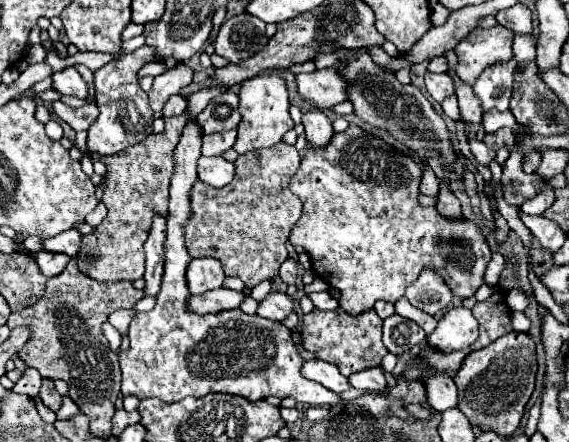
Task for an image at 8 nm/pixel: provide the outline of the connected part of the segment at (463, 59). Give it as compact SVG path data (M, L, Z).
M495 25L493 29L473 29L457 47L457 75L465 83L475 83L479 75L495 63L507 63L513 57L513 31Z

